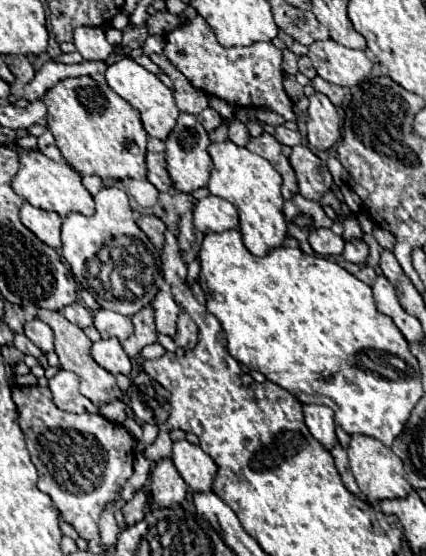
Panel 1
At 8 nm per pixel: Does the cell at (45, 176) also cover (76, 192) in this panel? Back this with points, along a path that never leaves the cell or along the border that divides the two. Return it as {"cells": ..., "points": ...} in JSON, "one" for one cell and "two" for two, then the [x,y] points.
{"cells":"one","points":[[61,186]]}

